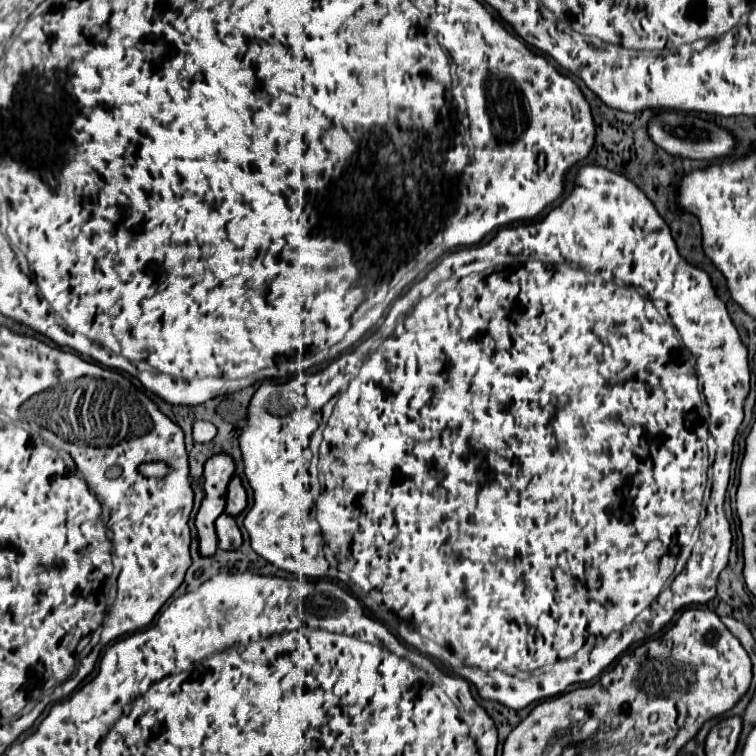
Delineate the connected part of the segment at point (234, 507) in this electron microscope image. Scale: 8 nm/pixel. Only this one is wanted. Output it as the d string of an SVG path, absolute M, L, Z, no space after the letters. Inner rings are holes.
M238 476L232 478L232 482L228 484L228 492L226 492L226 514L230 516L238 516L244 508L246 508L246 490L242 486L242 480Z

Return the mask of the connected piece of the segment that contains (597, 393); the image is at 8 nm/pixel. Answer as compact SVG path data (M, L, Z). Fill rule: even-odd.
M580 166L578 172L576 172L576 176L574 176L574 186L572 186L570 194L562 200L560 206L552 208L544 220L536 220L536 222L528 222L528 224L518 224L518 226L504 226L500 228L500 232L497 232L490 242L468 249L464 248L444 256L438 266L428 272L424 280L416 282L410 290L407 290L398 300L393 302L380 329L367 340L362 341L358 345L358 348L354 348L349 354L342 354L340 358L336 358L334 362L330 362L326 368L322 368L318 372L300 373L296 375L296 378L292 378L292 380L288 380L284 384L262 382L258 386L258 390L254 392L254 396L250 400L250 406L248 406L246 426L244 426L242 434L238 436L240 452L242 452L242 460L244 460L244 474L246 474L250 486L254 490L254 504L248 510L246 518L244 518L244 526L246 526L248 534L250 534L252 548L254 548L254 552L258 556L262 556L272 566L276 566L276 568L298 577L334 578L332 576L332 556L330 556L330 552L332 552L334 560L336 560L336 570L340 574L348 576L348 580L352 582L354 590L358 592L356 596L366 604L368 612L376 620L380 620L390 630L394 630L407 645L414 646L420 653L432 657L445 666L445 668L452 670L454 674L456 672L464 680L472 682L476 686L476 690L478 690L478 694L480 694L482 700L498 702L498 704L502 704L502 706L506 706L510 710L522 710L530 702L562 694L572 684L582 684L582 682L594 680L604 668L608 668L632 644L658 634L672 620L672 616L682 606L704 604L704 602L708 602L708 600L712 600L716 596L718 574L726 568L728 554L730 554L730 548L732 548L730 522L728 522L728 518L724 514L724 496L726 496L726 488L728 488L728 480L730 480L732 446L734 446L734 438L736 438L738 426L742 424L742 418L744 418L744 408L742 406L744 406L744 400L748 396L748 390L750 390L748 350L744 348L744 344L742 344L742 340L738 336L738 330L736 330L736 326L732 324L732 320L728 316L728 310L726 310L724 302L716 296L708 274L704 270L688 264L678 254L676 244L674 244L674 240L670 236L668 224L660 218L660 214L656 212L656 208L652 206L652 202L646 198L646 194L640 188L636 188L636 184L632 184L628 178L624 178L624 176L616 174L616 172L610 172L608 168L602 168L602 166ZM650 298L666 302L666 312L668 312L668 320L670 322L654 308L654 304L650 302ZM700 391L704 396L704 406L708 406L708 414L700 412L700 408L702 408L702 394L700 394ZM322 407L331 407L332 416L330 416L328 422L320 421L324 419ZM710 468L712 468L710 498L708 498L708 502L704 502L704 492L706 492L708 470ZM696 526L698 526L698 542L694 544L692 554L690 554L684 570L672 580L670 586L666 586L668 578L672 576L672 572L676 568L678 552L682 550L682 546L678 548L676 544L684 542L684 546L686 546L688 538L692 538L692 532L696 530ZM498 672L508 674L510 678L494 678Z

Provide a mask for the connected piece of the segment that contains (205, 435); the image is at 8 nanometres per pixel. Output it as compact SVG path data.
M196 420L192 424L192 438L196 442L210 442L216 436L216 426L206 420Z

